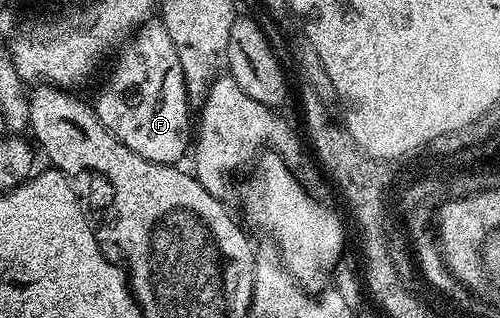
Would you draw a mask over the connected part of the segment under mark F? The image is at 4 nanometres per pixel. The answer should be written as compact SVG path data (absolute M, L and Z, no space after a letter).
M151 18L135 28L114 60L115 65L112 66L99 97L93 100L101 126L105 126L105 130L112 132L122 144L129 146L133 154L141 154L141 158L149 162L178 165L179 159L186 152L188 155L193 144L193 105L187 101L185 74L181 74L177 46L173 46L173 38L169 38L169 30L165 30L162 19Z

